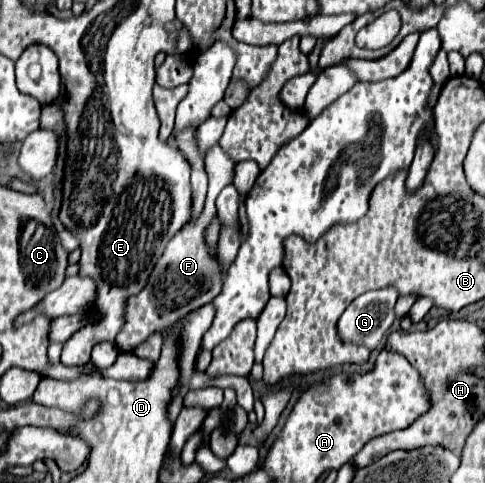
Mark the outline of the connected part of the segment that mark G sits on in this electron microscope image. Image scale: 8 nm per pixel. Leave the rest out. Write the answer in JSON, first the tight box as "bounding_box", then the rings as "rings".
{"bounding_box":[336,288,398,350],"rings":[[[394,288],[364,292],[340,316],[336,326],[338,336],[344,342],[362,344],[374,350],[394,322],[396,300],[398,292]]]}

